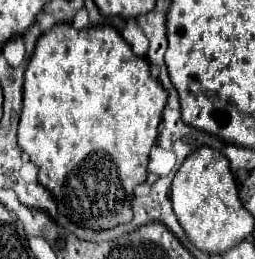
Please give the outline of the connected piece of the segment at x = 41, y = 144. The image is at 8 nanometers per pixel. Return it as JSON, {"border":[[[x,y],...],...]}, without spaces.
{"border":[[[58,23],[40,35],[24,73],[18,145],[38,167],[38,181],[52,191],[64,217],[88,229],[112,229],[130,221],[134,187],[146,181],[148,155],[156,143],[166,101],[168,93],[150,75],[148,61],[134,55],[114,27],[78,31],[72,23]]]}

